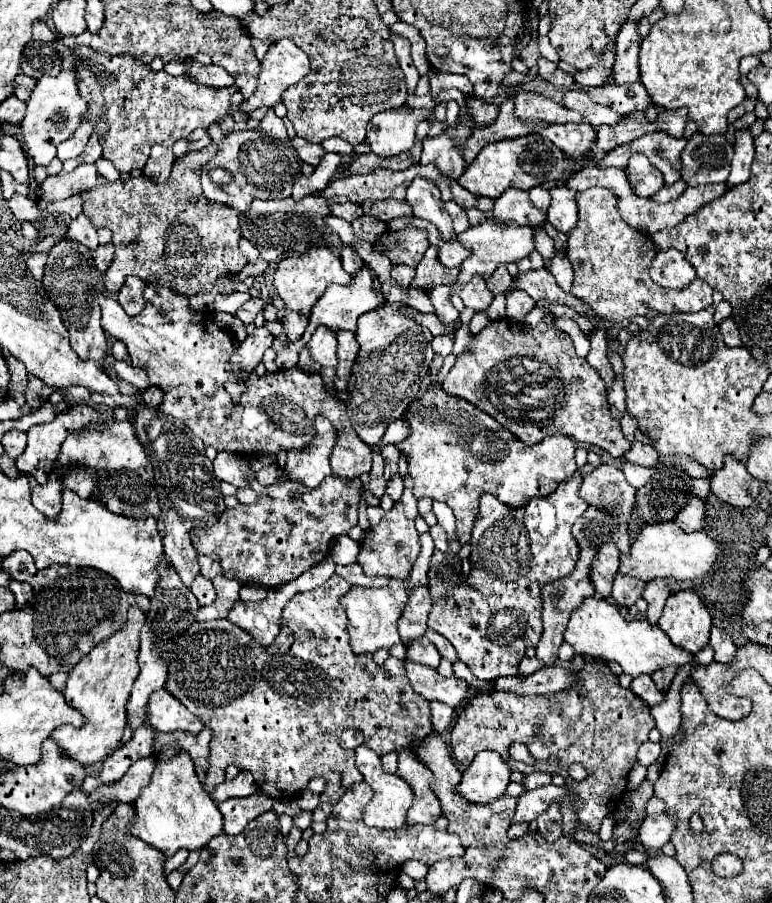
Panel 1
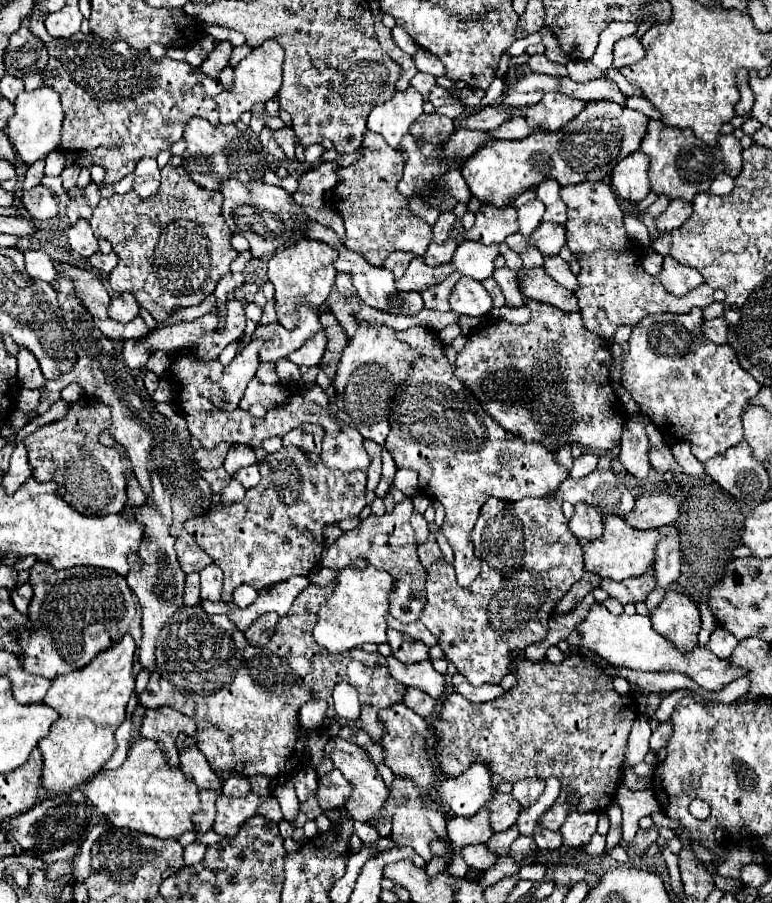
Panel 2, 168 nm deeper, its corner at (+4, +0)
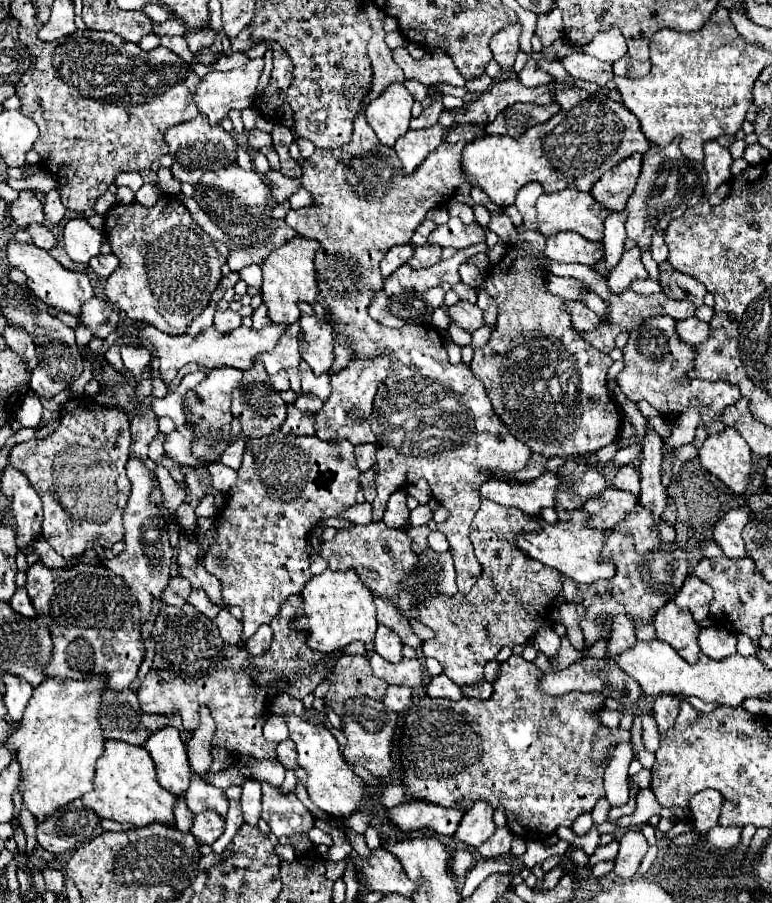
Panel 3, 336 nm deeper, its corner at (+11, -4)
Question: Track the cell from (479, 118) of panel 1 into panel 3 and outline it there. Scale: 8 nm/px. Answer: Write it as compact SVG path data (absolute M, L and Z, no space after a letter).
M404 79L404 87L406 87L406 89L414 95L414 99L418 99L418 101L422 101L422 99L428 97L428 87L422 85L422 83L416 81L416 79Z

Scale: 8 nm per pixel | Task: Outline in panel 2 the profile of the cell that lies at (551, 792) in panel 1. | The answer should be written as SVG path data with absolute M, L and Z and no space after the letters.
M495 793L489 799L487 809L491 811L491 829L505 831L517 823L517 817L523 811L523 805L511 793Z

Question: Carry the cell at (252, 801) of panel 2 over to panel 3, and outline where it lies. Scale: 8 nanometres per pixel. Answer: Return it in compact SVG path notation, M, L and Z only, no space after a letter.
M206 811L194 817L194 825L190 833L204 845L212 845L224 833L224 819L214 811Z

